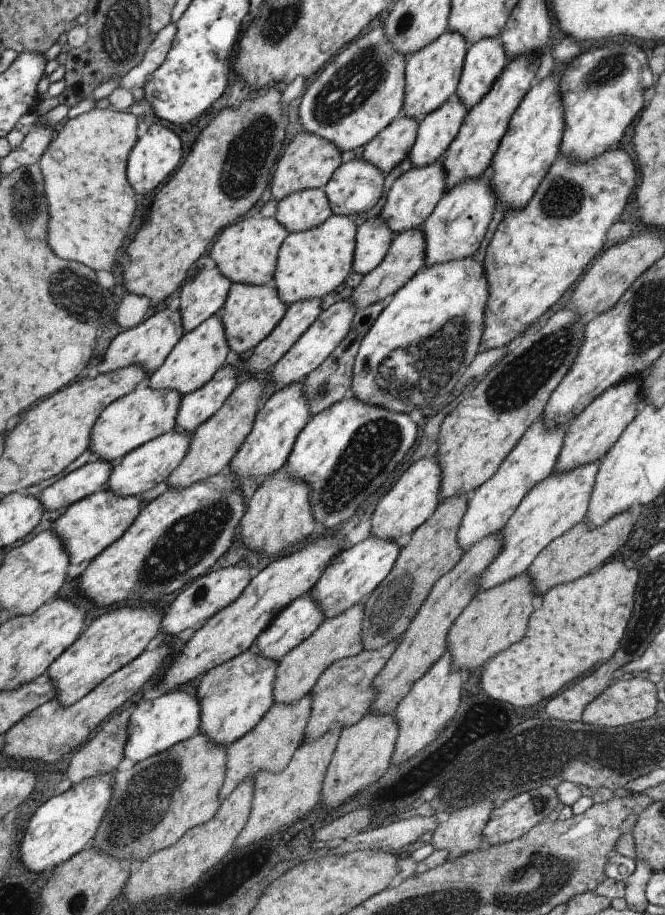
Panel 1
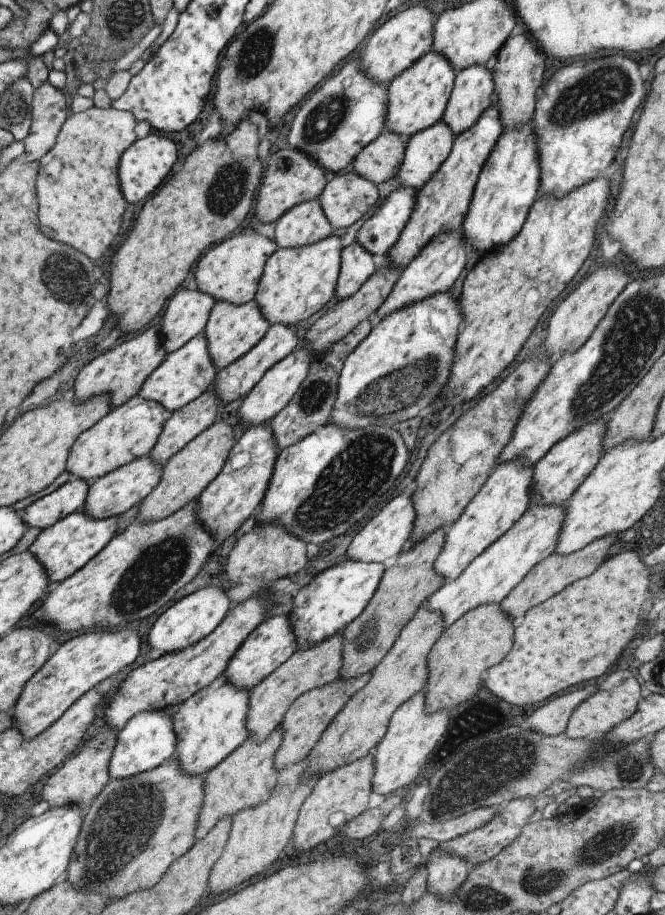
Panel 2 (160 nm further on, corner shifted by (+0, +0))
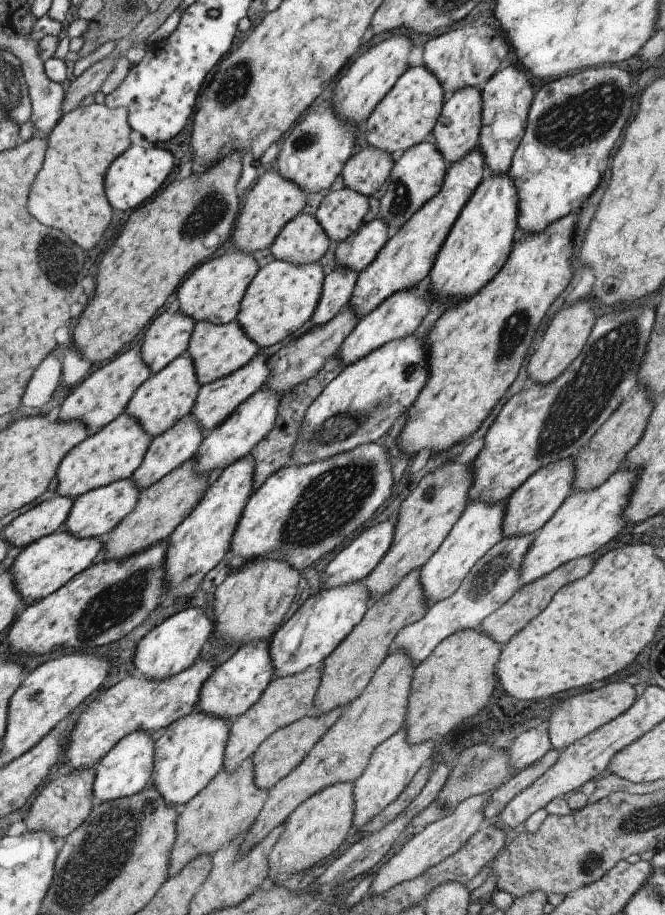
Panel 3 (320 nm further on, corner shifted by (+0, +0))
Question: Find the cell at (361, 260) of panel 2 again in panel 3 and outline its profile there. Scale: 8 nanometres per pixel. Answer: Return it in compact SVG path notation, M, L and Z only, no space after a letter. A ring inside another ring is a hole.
M337 267L324 276L317 304L310 316L312 326L325 324L348 304L356 274Z

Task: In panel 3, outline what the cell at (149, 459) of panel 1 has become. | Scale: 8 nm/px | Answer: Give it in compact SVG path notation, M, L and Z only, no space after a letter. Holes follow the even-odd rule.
M123 479L107 486L99 487L75 497L67 518L62 522L62 530L76 539L101 539L135 506L139 491L132 480Z

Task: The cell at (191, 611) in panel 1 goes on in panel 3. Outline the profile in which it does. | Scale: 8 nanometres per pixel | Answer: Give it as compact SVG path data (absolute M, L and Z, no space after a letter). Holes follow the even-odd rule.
M188 608L180 611L166 618L139 639L133 655L133 666L139 674L152 681L176 675L197 660L211 631L212 620L208 609Z

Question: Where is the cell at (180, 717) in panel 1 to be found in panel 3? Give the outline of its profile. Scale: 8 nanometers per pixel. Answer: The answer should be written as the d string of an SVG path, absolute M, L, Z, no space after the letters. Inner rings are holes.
M137 731L129 733L117 741L116 745L105 753L95 764L94 779L92 780L93 802L106 803L131 797L135 793L150 785L152 777L154 742L149 740L149 735Z

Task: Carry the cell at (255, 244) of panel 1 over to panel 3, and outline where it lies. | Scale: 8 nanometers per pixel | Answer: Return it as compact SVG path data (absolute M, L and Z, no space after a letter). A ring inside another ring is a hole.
M239 251L229 252L197 265L177 288L175 310L186 317L191 317L195 323L197 321L207 321L212 325L230 323L234 320L243 293L258 268L251 255Z

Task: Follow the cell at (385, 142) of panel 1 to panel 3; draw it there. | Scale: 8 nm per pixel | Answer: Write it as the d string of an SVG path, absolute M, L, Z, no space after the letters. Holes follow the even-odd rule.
M369 146L350 156L340 172L343 188L368 198L387 180L394 158L395 156Z

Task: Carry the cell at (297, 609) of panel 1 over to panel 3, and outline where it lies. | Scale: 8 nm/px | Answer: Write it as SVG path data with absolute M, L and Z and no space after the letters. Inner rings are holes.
M247 643L237 650L220 666L213 668L211 674L199 687L196 706L209 717L224 719L225 724L240 717L265 690L272 678L272 662L268 655L269 643Z

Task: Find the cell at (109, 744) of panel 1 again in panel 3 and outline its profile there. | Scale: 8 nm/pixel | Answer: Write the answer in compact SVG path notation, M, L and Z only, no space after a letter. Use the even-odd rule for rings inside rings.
M94 767L65 773L65 775L51 780L29 806L25 828L30 833L43 831L61 842L87 818L93 803L92 780L95 774Z

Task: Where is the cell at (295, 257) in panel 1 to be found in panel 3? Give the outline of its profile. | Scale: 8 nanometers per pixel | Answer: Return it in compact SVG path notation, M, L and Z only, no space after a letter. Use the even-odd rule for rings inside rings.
M273 260L260 266L243 293L234 321L258 348L281 342L310 320L321 292L322 269L317 263L292 265Z

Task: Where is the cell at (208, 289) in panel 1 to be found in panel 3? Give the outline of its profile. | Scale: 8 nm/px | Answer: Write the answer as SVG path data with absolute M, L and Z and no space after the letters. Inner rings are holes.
M179 311L161 312L155 316L141 338L140 359L148 366L150 375L165 368L185 352L194 327L194 320Z

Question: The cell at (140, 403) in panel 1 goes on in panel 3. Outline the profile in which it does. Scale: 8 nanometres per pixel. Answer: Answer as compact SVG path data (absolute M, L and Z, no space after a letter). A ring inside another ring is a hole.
M121 413L99 432L85 437L61 459L56 468L55 496L73 500L90 490L107 486L118 480L129 479L132 472L140 465L151 439L141 430L133 417Z

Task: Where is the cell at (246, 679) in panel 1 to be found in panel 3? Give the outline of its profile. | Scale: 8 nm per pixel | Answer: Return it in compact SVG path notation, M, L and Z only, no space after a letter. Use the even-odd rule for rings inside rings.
M195 704L189 714L164 728L155 740L150 784L165 806L183 806L221 770L229 726L225 722L202 713Z

